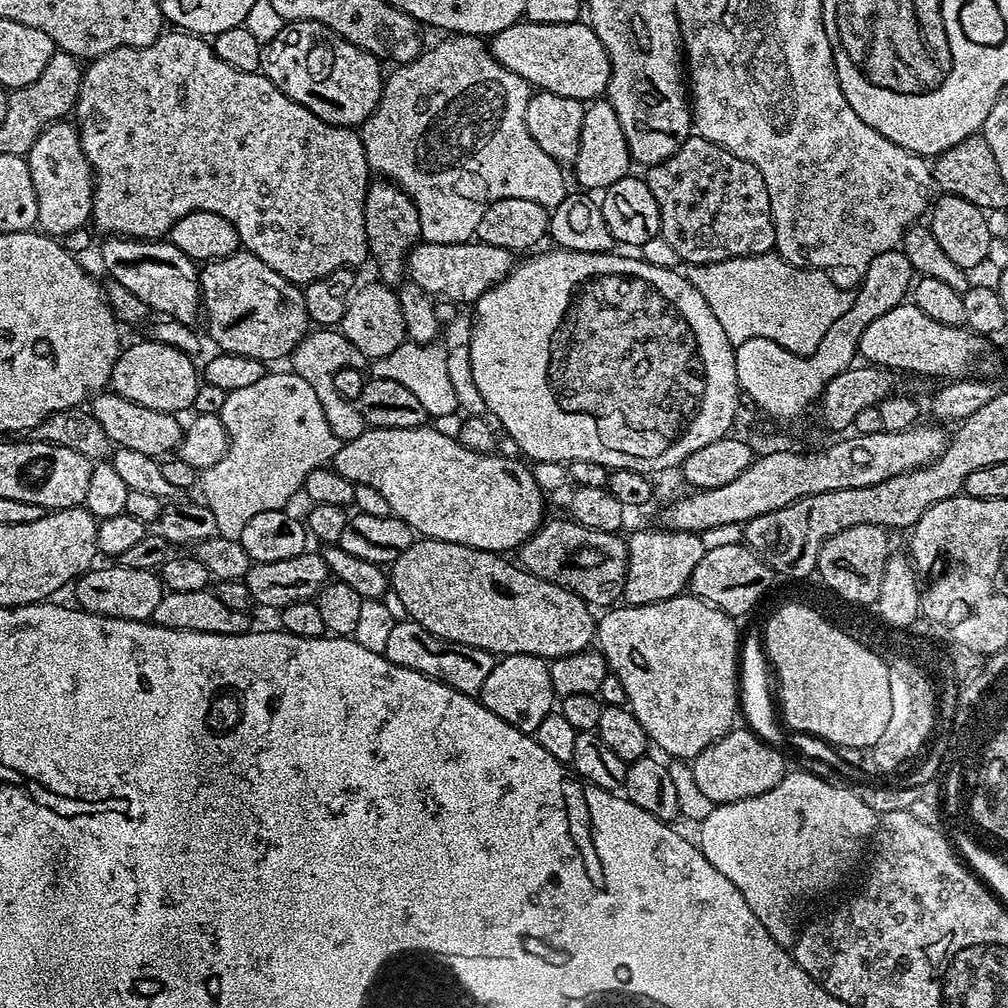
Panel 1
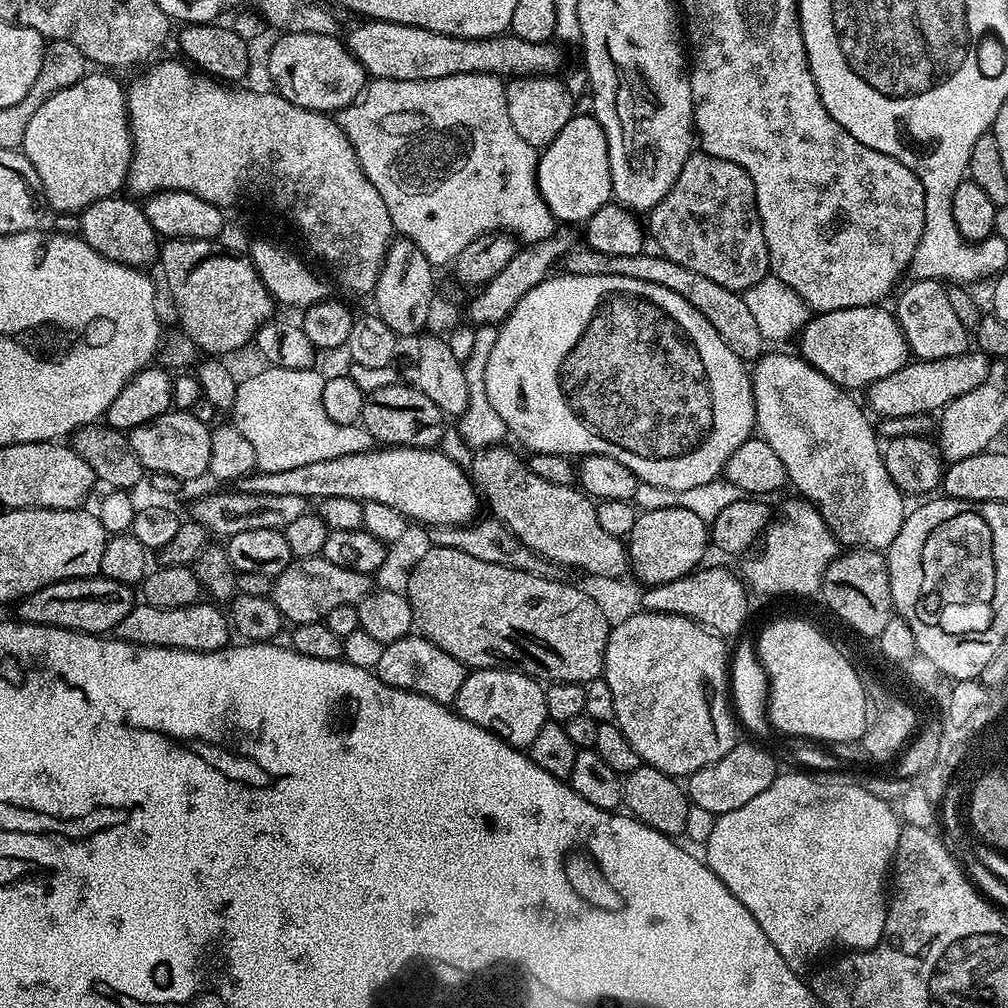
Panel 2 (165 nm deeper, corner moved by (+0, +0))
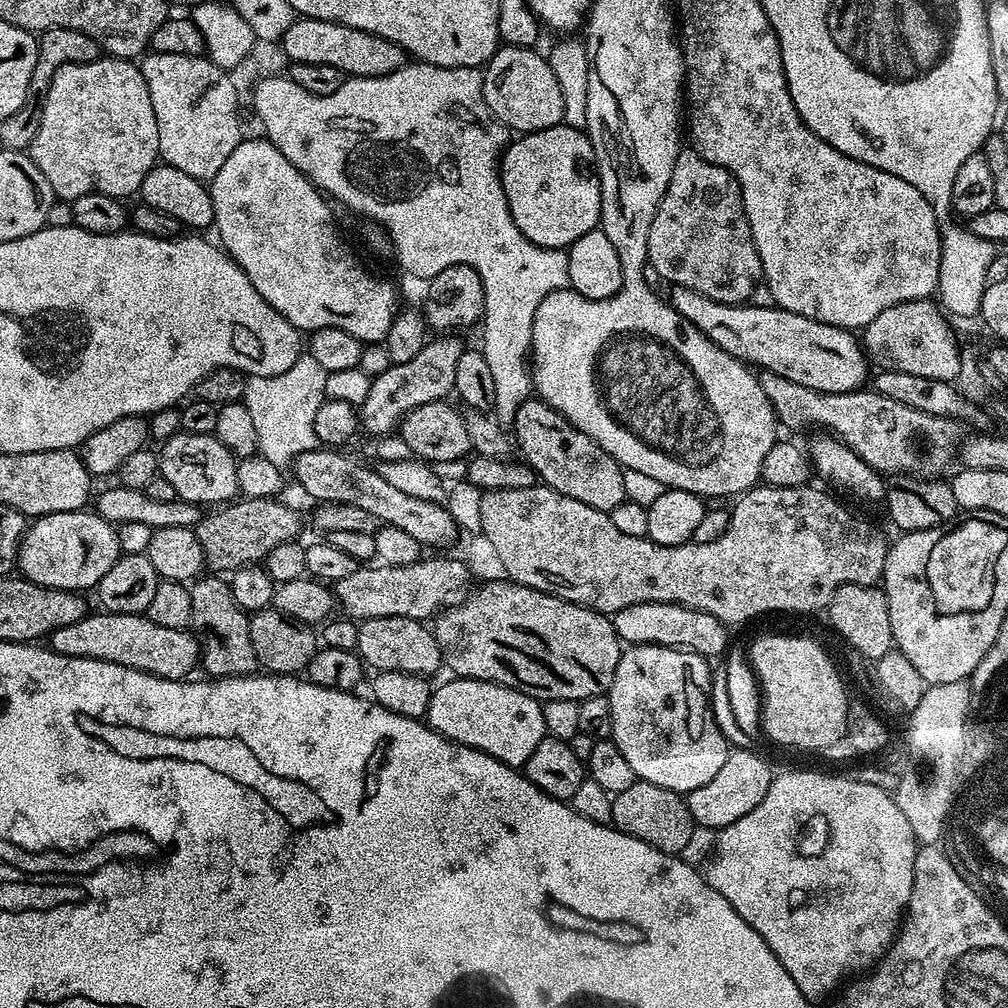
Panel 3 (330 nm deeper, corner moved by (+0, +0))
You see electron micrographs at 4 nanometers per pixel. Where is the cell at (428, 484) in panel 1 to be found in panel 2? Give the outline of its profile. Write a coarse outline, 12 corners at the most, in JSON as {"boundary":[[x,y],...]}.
{"boundary":[[380,446],[241,492],[373,500],[409,521],[477,519],[472,477],[445,452]]}

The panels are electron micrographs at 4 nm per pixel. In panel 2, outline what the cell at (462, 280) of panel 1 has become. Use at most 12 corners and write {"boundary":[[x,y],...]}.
{"boundary":[[573,247],[570,276],[621,276],[681,296],[745,362],[766,341],[743,295],[664,255]]}

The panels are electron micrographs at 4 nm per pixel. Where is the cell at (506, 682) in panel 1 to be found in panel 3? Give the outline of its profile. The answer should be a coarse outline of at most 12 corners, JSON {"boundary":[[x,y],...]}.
{"boundary":[[433,687],[426,723],[520,770],[546,735],[533,696]]}

